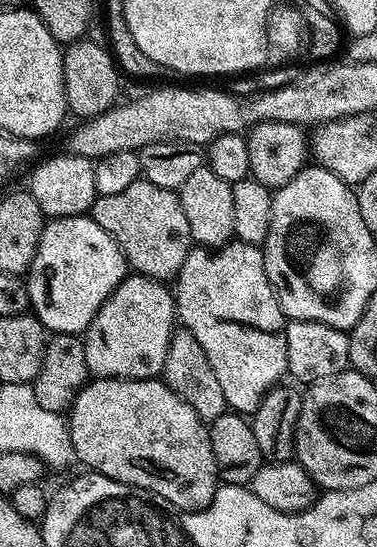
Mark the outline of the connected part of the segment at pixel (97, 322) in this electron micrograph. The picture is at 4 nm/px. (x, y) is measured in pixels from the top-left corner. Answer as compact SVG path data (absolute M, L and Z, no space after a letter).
M130 273L111 292L83 332L87 368L93 378L157 378L165 369L167 348L175 329L175 294L164 281Z

